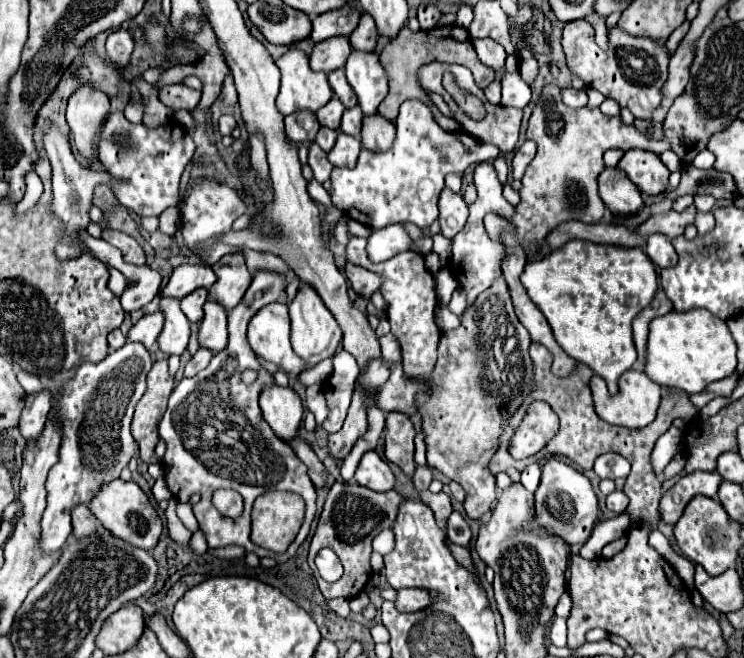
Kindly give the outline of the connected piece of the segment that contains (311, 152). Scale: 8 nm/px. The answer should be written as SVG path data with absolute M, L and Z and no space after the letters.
M312 143L312 145L308 147L308 165L312 167L312 171L314 171L314 179L316 179L318 183L328 181L330 171L332 171L332 163L328 161L326 153L324 153L316 143Z

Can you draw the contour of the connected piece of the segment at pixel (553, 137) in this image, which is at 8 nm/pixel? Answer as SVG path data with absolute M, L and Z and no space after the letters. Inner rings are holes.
M546 85L540 101L536 103L532 117L528 121L526 139L538 145L534 161L528 165L526 175L522 177L520 203L516 205L516 215L510 219L516 225L514 235L504 235L506 245L516 245L516 241L528 251L530 241L544 241L544 237L562 221L582 221L598 223L604 215L604 201L598 195L596 177L604 169L602 155L606 149L646 149L656 155L670 151L668 141L656 141L640 133L634 125L624 125L620 117L590 115L588 107L570 109L560 99L560 89L556 85ZM556 113L562 119L562 129L558 133L550 131L550 115Z

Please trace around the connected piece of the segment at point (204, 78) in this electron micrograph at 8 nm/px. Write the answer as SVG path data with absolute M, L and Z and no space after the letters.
M204 25L202 33L196 34L192 42L206 52L204 57L192 65L176 65L166 69L156 87L160 89L168 83L180 83L186 75L196 75L202 81L202 94L197 108L204 109L216 101L218 89L222 87L222 81L230 73L230 69L220 45L216 45L216 35L212 33L210 25Z

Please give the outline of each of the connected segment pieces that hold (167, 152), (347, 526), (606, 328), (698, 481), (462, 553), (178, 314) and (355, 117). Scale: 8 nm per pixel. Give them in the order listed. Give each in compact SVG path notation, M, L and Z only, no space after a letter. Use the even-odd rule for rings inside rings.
M110 113L98 143L98 159L106 171L118 179L112 187L116 199L140 217L160 215L164 209L180 203L178 183L184 167L194 155L194 141L176 121L168 121L160 129L132 125L122 113ZM126 181L126 183L120 183Z
M336 481L330 487L330 495L324 501L324 509L318 519L316 533L310 543L310 553L308 553L308 565L316 577L318 587L326 599L334 597L344 597L344 599L354 599L364 587L372 575L370 569L370 555L372 555L372 539L376 533L382 529L392 529L398 507L402 503L402 495L396 491L386 491L386 493L376 493L368 487L362 485L348 485L344 481ZM324 547L329 547L338 555L338 559L344 565L344 575L336 583L326 583L320 577L314 559L318 551Z
M568 241L564 249L556 249L550 255L526 263L522 273L522 285L528 297L542 311L552 327L556 343L576 361L586 363L596 375L600 375L608 391L614 395L618 391L618 377L628 371L636 361L636 349L632 341L632 319L652 301L658 287L656 267L650 257L640 247L620 247L620 245L596 245L588 241Z
M696 471L692 475L682 477L672 489L668 489L660 499L660 517L665 523L675 525L694 495L716 497L720 487L720 473L712 471Z
M450 543L450 549L452 549L452 555L456 557L456 561L460 561L460 565L464 565L464 567L468 567L470 571L472 571L472 559L470 559L470 551L466 551L464 547L460 547L460 545L454 545L454 543Z
M160 297L160 311L164 313L164 329L158 337L158 347L168 355L182 355L190 337L190 321L174 297Z
M352 107L352 109L346 109L344 115L342 115L342 125L340 125L340 131L344 131L346 135L352 135L356 139L360 139L360 127L362 127L362 109L360 107Z

